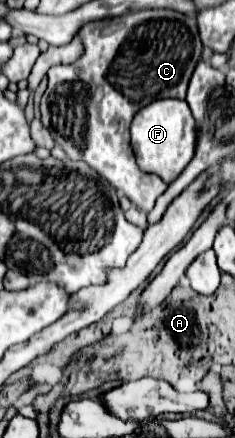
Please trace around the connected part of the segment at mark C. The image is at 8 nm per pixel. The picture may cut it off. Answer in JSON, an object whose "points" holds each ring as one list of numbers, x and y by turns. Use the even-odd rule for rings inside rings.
{"points":[[196,16,152,18,152,22,90,22,82,34,82,56,68,66,48,72,48,88,40,102,42,124,72,160,82,160,124,192,132,204,150,212,156,196,166,192,166,182,146,174,134,162,130,148,130,122,134,114,158,98,184,98,190,76,202,58],[84,82,84,84,68,84]]}

